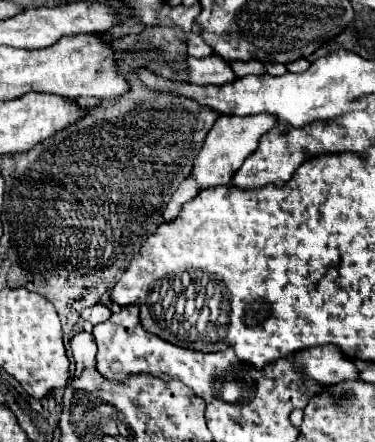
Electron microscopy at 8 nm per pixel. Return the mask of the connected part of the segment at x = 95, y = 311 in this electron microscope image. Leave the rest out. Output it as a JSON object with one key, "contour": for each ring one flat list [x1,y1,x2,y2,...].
{"contour":[[94,304,90,308,84,308,82,314,80,314,84,320,92,322,92,324,100,324,100,322,106,322,110,318,110,310,102,304]]}

